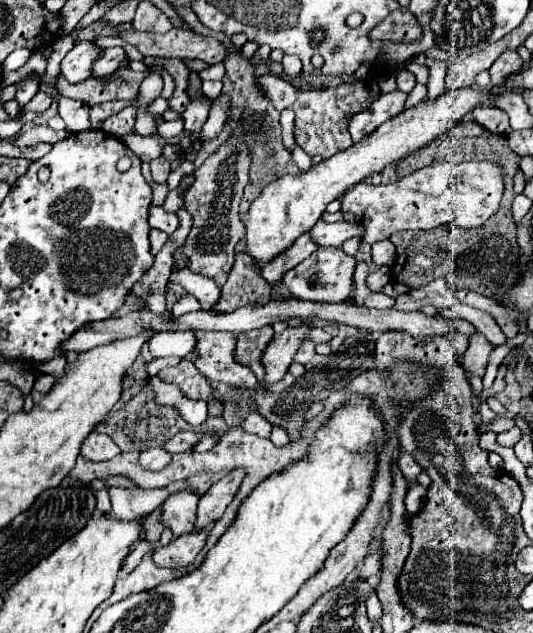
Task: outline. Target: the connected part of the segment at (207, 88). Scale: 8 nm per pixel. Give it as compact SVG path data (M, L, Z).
M202 81L202 92L204 92L210 100L214 100L214 98L218 98L218 96L222 93L222 82Z

